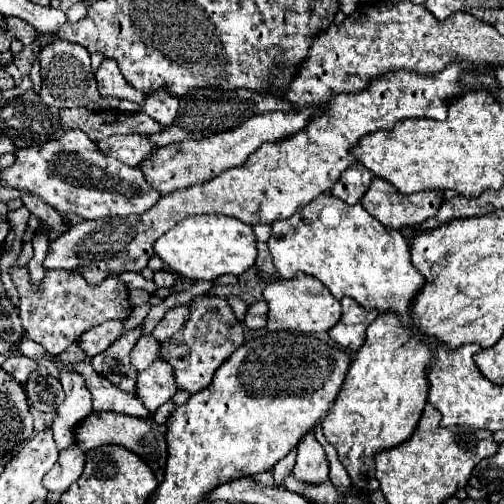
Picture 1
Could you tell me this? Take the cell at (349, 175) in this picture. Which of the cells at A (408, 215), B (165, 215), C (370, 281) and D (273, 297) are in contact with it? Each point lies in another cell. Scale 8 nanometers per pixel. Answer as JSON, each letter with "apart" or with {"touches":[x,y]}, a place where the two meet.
{"A":{"touches":[367,189]},"B":{"touches":[340,176]},"C":{"touches":[342,200]},"D":"apart"}

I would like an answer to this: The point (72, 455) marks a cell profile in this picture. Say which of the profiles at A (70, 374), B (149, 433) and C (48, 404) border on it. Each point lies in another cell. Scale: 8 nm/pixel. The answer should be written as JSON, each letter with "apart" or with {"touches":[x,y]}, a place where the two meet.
{"A":{"touches":[66,448]},"B":{"touches":[79,447]},"C":"apart"}

